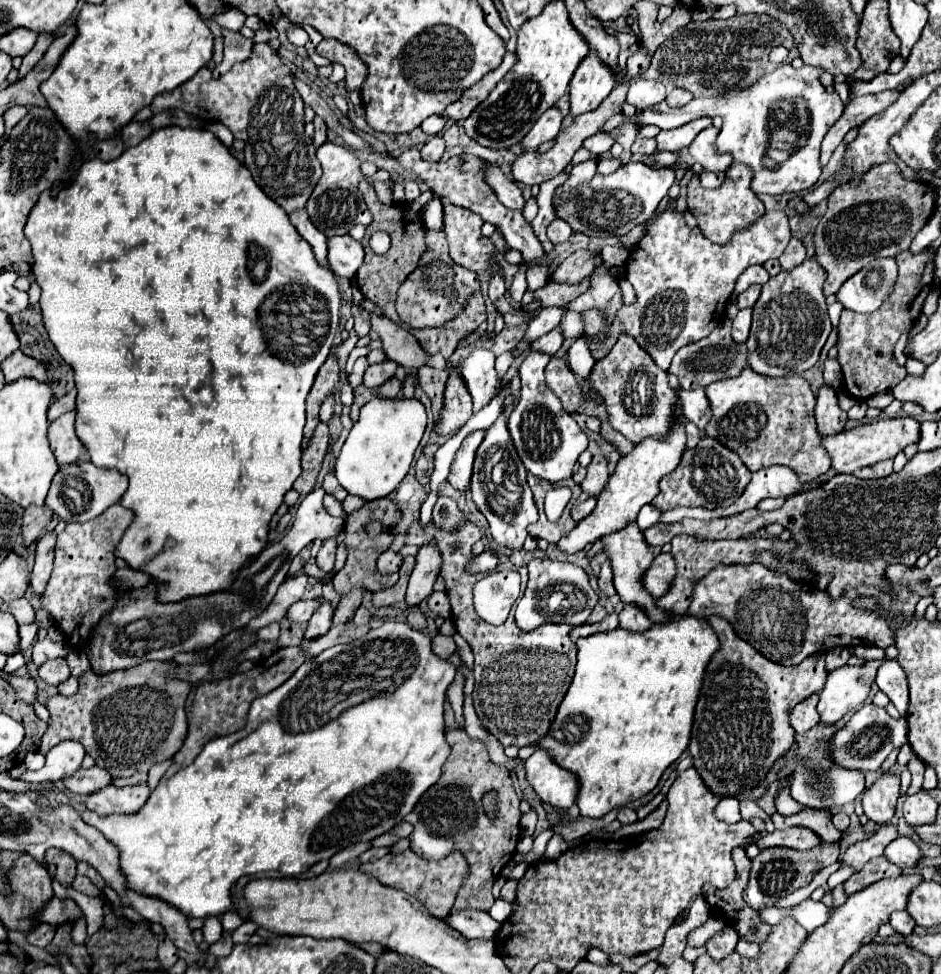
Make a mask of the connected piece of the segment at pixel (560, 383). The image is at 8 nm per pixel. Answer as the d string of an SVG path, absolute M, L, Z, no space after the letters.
M557 356L551 358L551 362L545 368L545 380L547 380L547 386L561 400L563 408L569 414L575 414L579 410L579 406L587 400L585 392L577 386L575 374L567 366L565 358L557 358Z

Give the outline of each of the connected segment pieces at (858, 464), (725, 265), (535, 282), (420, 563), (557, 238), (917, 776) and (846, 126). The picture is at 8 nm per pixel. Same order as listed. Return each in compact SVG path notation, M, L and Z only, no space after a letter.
M905 416L905 418L889 418L889 420L875 420L871 424L861 424L851 430L841 430L839 434L821 436L821 446L827 450L831 458L831 468L839 474L853 474L859 468L877 464L885 458L895 458L907 444L917 442L919 438L919 422Z
M667 208L655 222L649 224L647 234L637 242L637 246L631 250L631 256L627 260L627 278L637 292L637 304L623 306L617 312L613 326L609 326L609 328L605 326L605 318L601 318L601 312L589 310L583 314L585 334L597 334L599 330L607 330L607 334L609 334L609 338L601 346L589 346L593 358L597 358L597 354L601 354L601 358L605 358L605 354L609 354L609 350L613 348L617 334L621 334L621 330L625 330L625 332L633 334L633 338L637 338L637 342L647 350L647 354L655 360L655 364L661 370L667 370L673 354L681 346L709 336L713 332L713 328L721 322L723 310L727 306L729 296L735 290L737 278L753 264L765 264L769 258L779 258L783 254L789 238L791 238L791 230L789 230L787 214L783 210L765 212L765 216L761 220L757 220L757 224L737 232L733 236L733 242L729 242L725 246L715 246L709 238L703 236L703 232L699 228L689 228L681 214Z
M541 262L541 264L531 264L529 270L527 270L527 284L529 284L529 290L537 290L541 286L545 286L549 280L547 276L547 264Z
M429 540L427 544L419 546L415 560L417 564L411 572L405 596L405 602L409 606L419 606L433 592L433 584L441 572L441 562L443 562L437 542Z
M555 218L549 226L547 226L547 238L553 242L553 244L565 244L567 240L569 240L569 236L571 236L571 228L569 228L569 224L565 222L565 220L561 220L561 218Z
M911 758L911 762L907 764L907 768L909 768L909 772L913 774L913 780L911 780L911 786L909 786L909 790L913 790L913 794L917 794L919 790L921 790L921 786L923 786L923 772L925 772L925 762L921 760L921 758Z
M885 90L879 94L867 94L867 96L859 96L853 98L845 110L843 116L831 126L829 134L825 134L823 144L821 144L821 166L827 164L829 156L833 154L833 150L839 146L839 142L845 138L845 134L855 128L861 126L867 118L871 118L873 114L885 110L887 106L891 106L897 98L901 96L899 90Z

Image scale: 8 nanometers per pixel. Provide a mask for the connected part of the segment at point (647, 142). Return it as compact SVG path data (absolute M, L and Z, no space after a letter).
M637 138L631 147L631 152L633 154L640 153L649 156L656 152L656 146L655 138Z

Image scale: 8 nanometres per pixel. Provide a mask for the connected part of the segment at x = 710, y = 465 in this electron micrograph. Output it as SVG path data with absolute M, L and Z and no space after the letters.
M703 436L695 448L685 450L681 464L661 480L659 484L661 492L651 504L663 512L673 510L677 506L705 506L705 508L729 506L741 496L749 480L751 472L745 468L741 458L731 448L723 446L719 440L711 436Z

